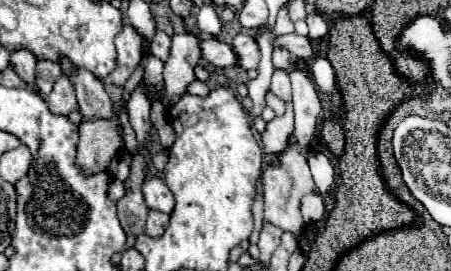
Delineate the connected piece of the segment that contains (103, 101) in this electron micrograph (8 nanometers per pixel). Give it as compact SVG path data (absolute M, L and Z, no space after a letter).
M63 60L61 62L63 74L69 76L77 90L77 102L79 102L79 112L81 112L81 122L89 120L99 120L99 118L113 118L113 104L109 94L103 88L103 82L91 76L91 72L75 70L71 62Z

